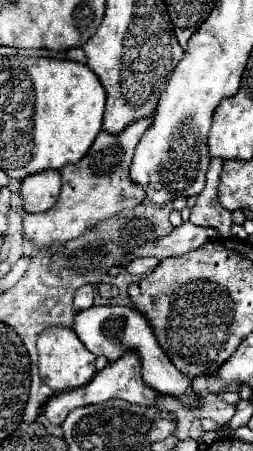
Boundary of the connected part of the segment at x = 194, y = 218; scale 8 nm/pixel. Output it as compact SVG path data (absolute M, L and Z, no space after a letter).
M213 157L207 171L207 185L197 197L197 203L190 211L189 220L195 225L215 229L221 237L231 237L232 213L221 206L217 195L221 167L223 159Z

